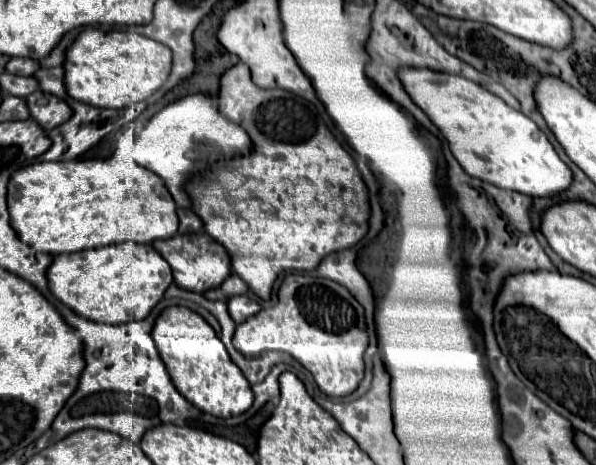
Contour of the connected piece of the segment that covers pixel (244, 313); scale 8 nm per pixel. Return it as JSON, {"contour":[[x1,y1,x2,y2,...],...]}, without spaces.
{"contour":[[232,296,228,300,228,312,230,312,230,318,240,324,244,322,246,318,250,318,252,314,256,314,260,310,258,302,256,300,250,300,248,296]]}

